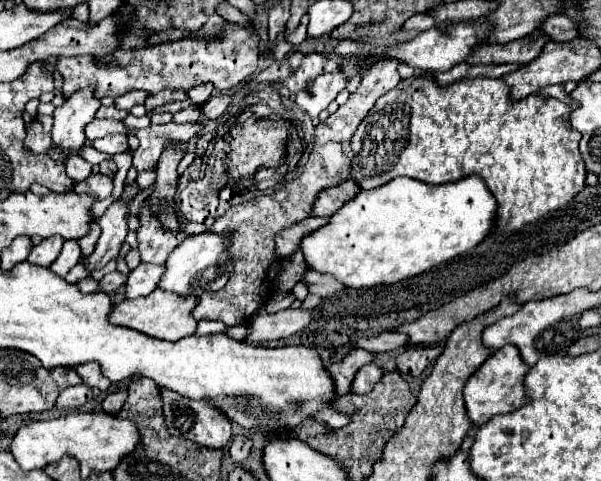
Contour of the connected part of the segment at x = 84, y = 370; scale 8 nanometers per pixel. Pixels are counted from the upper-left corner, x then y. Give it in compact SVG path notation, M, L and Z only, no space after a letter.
M87 362L87 364L81 364L77 366L77 374L83 378L83 382L87 386L95 386L99 388L101 392L107 392L107 388L111 386L109 378L105 378L101 374L101 366L97 366L97 362Z

